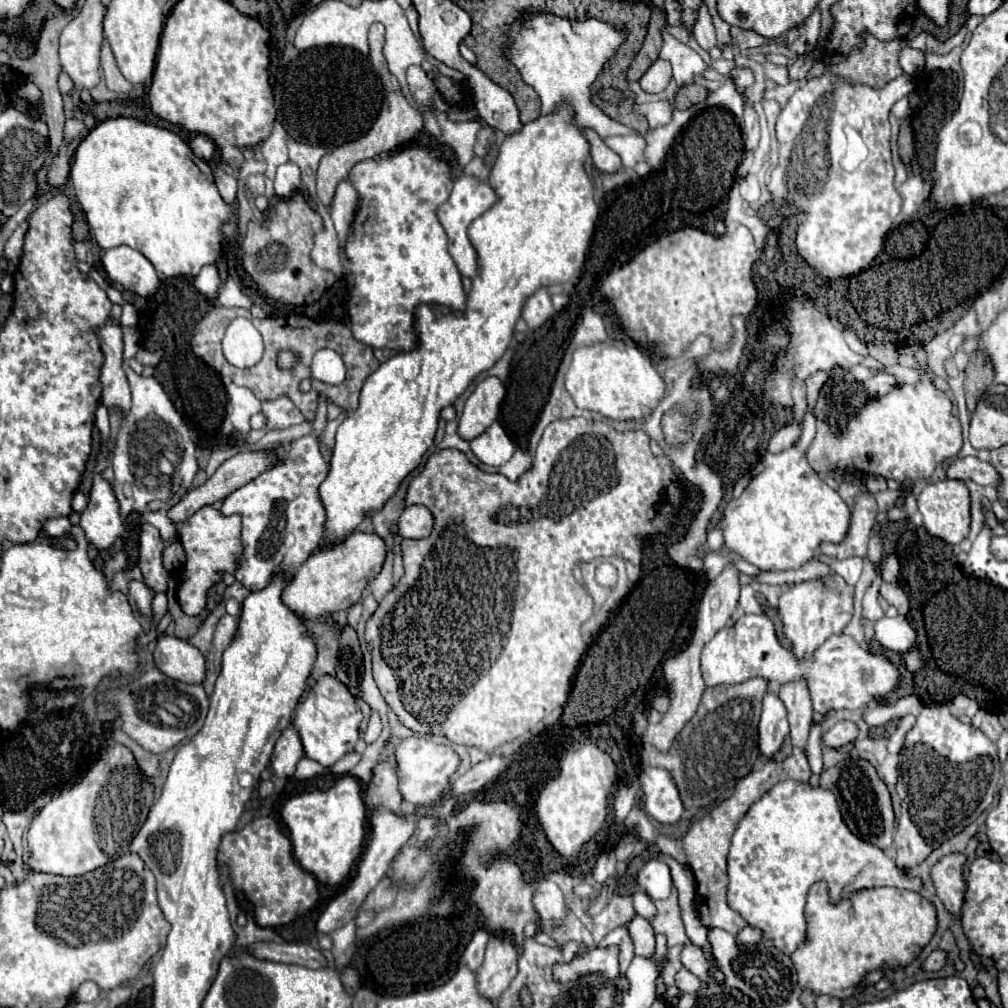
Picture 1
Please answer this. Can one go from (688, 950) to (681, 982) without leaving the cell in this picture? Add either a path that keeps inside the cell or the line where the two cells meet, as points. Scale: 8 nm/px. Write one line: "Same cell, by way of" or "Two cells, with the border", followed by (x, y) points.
Two cells, with the border (682, 968), (691, 971), (691, 973), (693, 973), (693, 975), (696, 975), (704, 984)

